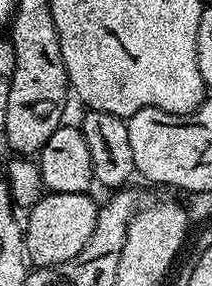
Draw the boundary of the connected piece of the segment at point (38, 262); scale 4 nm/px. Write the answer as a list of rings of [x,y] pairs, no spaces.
[[[47,192],[32,210],[26,211],[23,245],[32,267],[65,264],[65,260],[73,260],[73,256],[77,256],[77,252],[81,252],[81,248],[89,244],[89,236],[93,236],[93,228],[97,228],[99,215],[99,206],[91,197],[90,193],[53,194]]]

